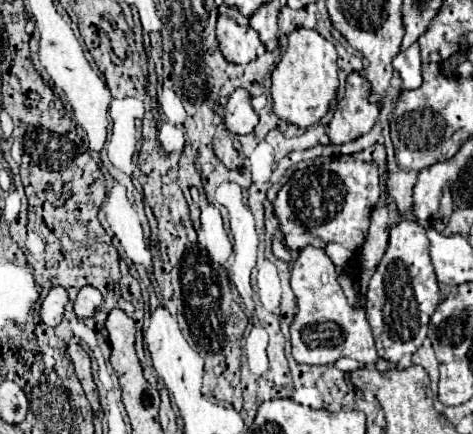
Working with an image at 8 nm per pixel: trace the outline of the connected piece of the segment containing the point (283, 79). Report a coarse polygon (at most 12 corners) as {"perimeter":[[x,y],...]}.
{"perimeter":[[297,28],[271,74],[275,114],[309,128],[337,88],[337,50]]}

